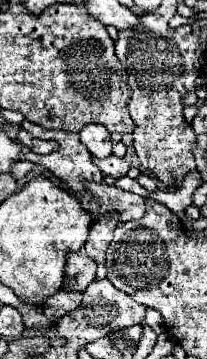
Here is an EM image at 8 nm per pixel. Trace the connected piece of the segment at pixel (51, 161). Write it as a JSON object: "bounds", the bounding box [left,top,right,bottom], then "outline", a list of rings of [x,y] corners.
{"bounds":[21,121,103,195],"outline":[[[23,121],[21,123],[21,129],[25,129],[25,131],[29,131],[33,137],[37,137],[37,139],[47,139],[47,141],[57,141],[59,143],[59,147],[53,151],[53,153],[49,153],[49,155],[33,155],[28,156],[28,154],[21,154],[21,160],[33,161],[32,163],[37,163],[37,165],[43,165],[45,169],[49,169],[55,177],[59,177],[61,181],[65,181],[75,193],[81,193],[81,195],[85,195],[87,191],[83,191],[83,183],[85,181],[95,181],[95,183],[101,183],[103,181],[103,173],[101,173],[101,169],[93,163],[93,157],[91,157],[91,153],[87,151],[87,147],[81,143],[81,139],[79,139],[79,133],[69,133],[69,131],[47,131],[47,129],[43,129],[43,127],[39,127],[39,125],[35,125],[35,123],[29,123],[29,121]]]}

